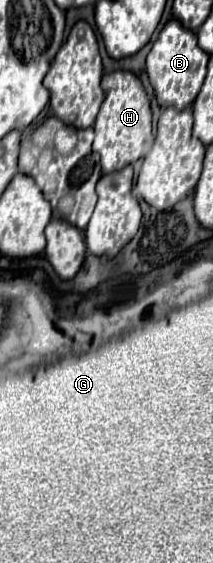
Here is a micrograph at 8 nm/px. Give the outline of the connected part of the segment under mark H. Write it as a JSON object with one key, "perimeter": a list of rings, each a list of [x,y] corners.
{"perimeter":[[[114,71],[114,73],[104,75],[102,89],[106,91],[106,99],[104,99],[100,113],[96,117],[96,123],[94,123],[96,139],[94,139],[92,149],[100,155],[102,173],[112,173],[112,171],[120,171],[126,165],[138,161],[140,157],[144,157],[150,151],[152,141],[154,141],[154,137],[152,137],[152,111],[150,111],[150,101],[148,101],[144,87],[142,87],[142,81],[132,71]]]}

